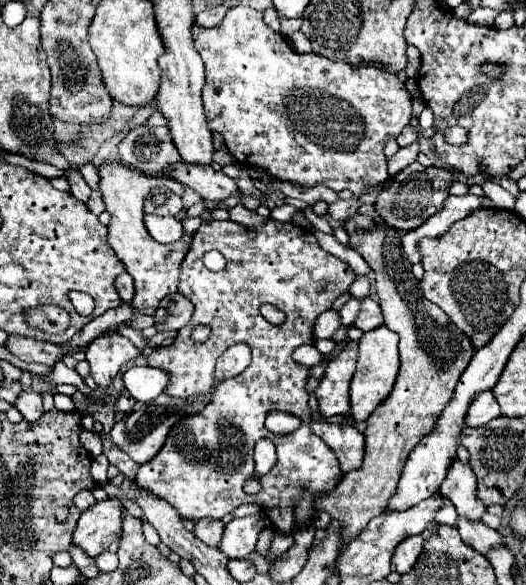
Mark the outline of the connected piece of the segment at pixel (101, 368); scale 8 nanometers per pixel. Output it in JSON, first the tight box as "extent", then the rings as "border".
{"extent":[85,333,139,389],"border":[[[113,333],[95,339],[85,349],[85,355],[91,365],[91,377],[101,389],[107,389],[119,375],[123,365],[139,355],[139,349],[127,337]]]}

